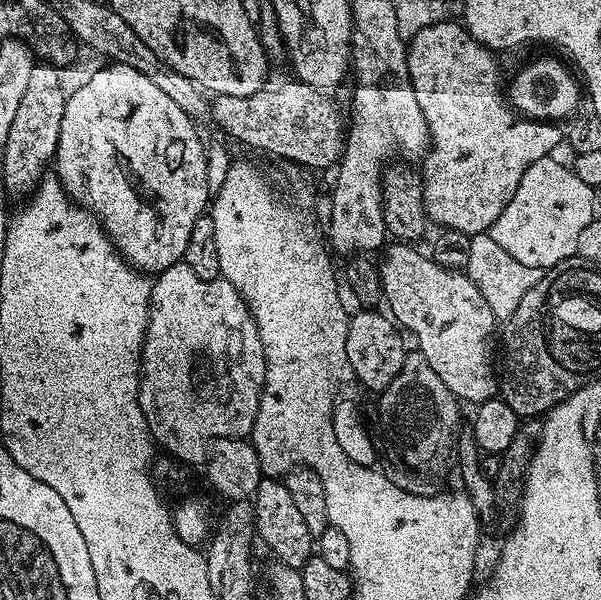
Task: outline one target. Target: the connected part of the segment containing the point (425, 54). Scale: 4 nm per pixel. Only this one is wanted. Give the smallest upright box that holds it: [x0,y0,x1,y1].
[407,19,563,235]

